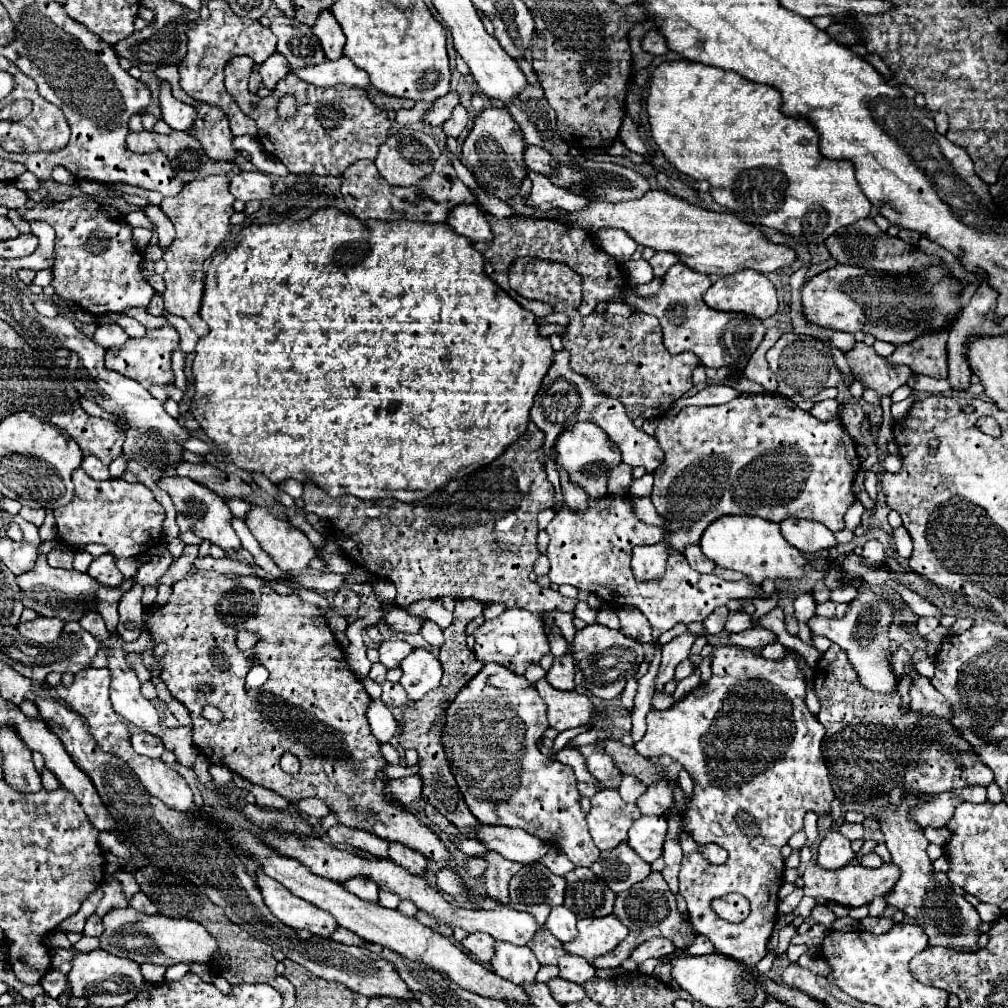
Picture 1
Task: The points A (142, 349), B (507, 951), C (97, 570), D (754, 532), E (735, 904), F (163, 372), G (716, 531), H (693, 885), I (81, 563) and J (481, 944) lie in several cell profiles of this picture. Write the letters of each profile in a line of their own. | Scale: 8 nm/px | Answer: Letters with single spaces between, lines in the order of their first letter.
A F
B
C
D G
E
H
I
J

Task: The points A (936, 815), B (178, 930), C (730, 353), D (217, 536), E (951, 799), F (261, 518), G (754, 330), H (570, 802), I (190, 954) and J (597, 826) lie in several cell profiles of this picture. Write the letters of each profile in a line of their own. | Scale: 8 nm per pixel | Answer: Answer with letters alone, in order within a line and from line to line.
A E
B I
C G
D
F
H
J

